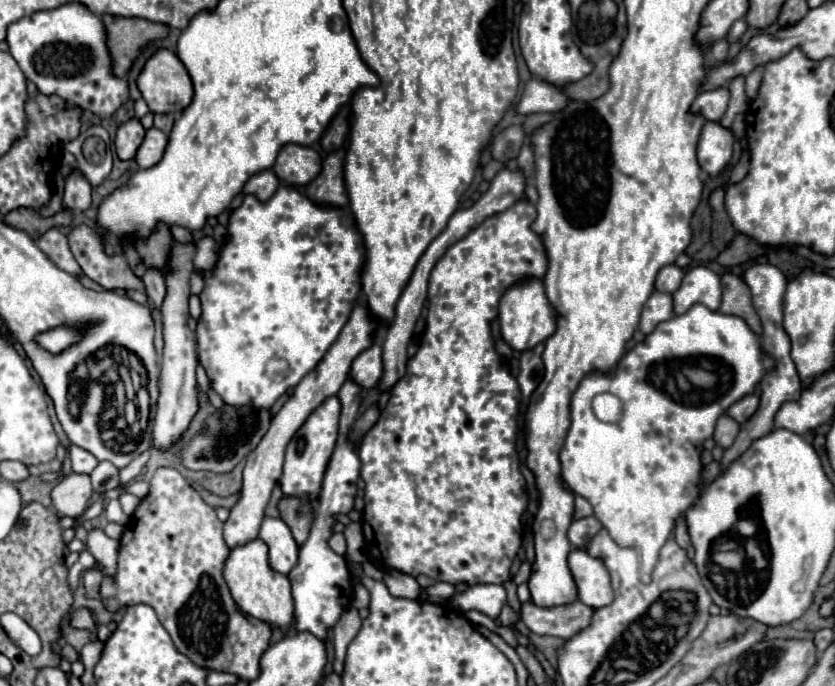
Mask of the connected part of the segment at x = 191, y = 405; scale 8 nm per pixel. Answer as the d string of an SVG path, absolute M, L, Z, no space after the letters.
M174 242L172 244L172 264L168 264L166 280L166 298L162 302L162 328L164 328L164 352L160 362L160 396L156 408L156 420L152 430L152 444L158 450L168 450L172 444L182 440L192 418L198 412L198 384L196 384L196 340L194 332L188 328L188 296L190 296L190 276L194 270L192 264L194 242Z

